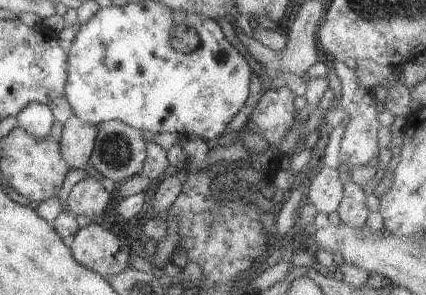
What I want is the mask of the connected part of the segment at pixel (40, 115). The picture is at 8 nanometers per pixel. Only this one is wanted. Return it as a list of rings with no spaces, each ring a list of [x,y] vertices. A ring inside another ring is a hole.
[[[31,102],[17,114],[16,125],[36,138],[50,135],[55,118],[48,104]]]

